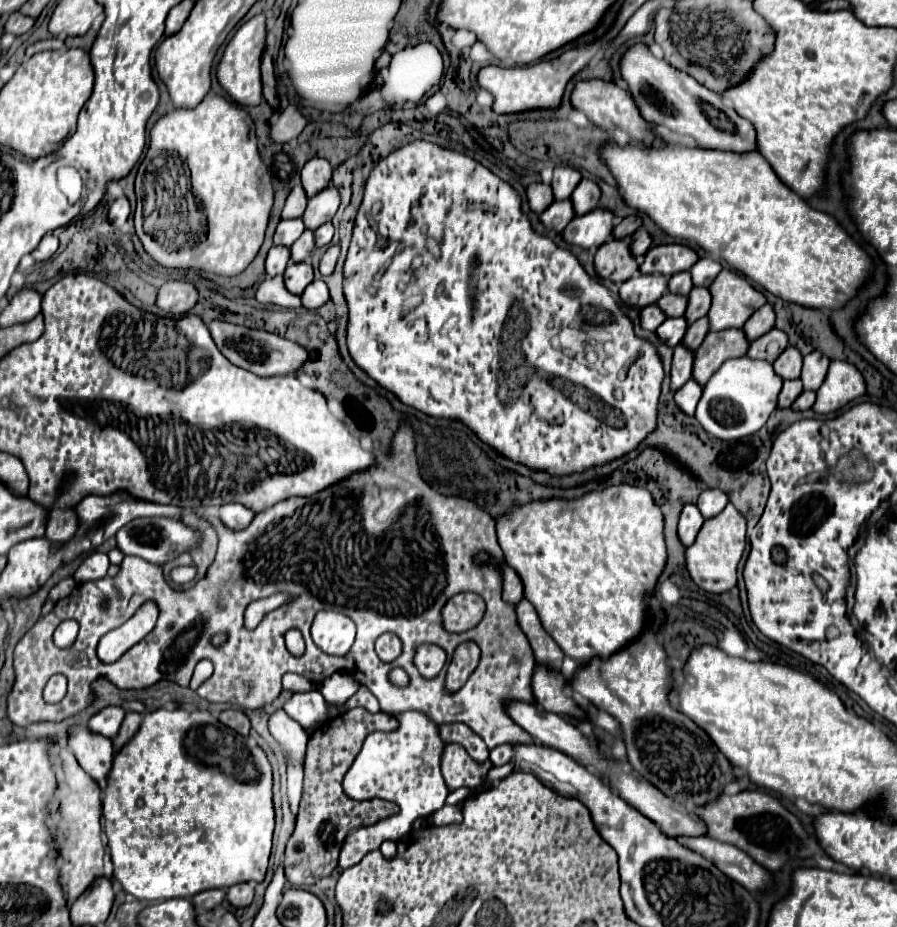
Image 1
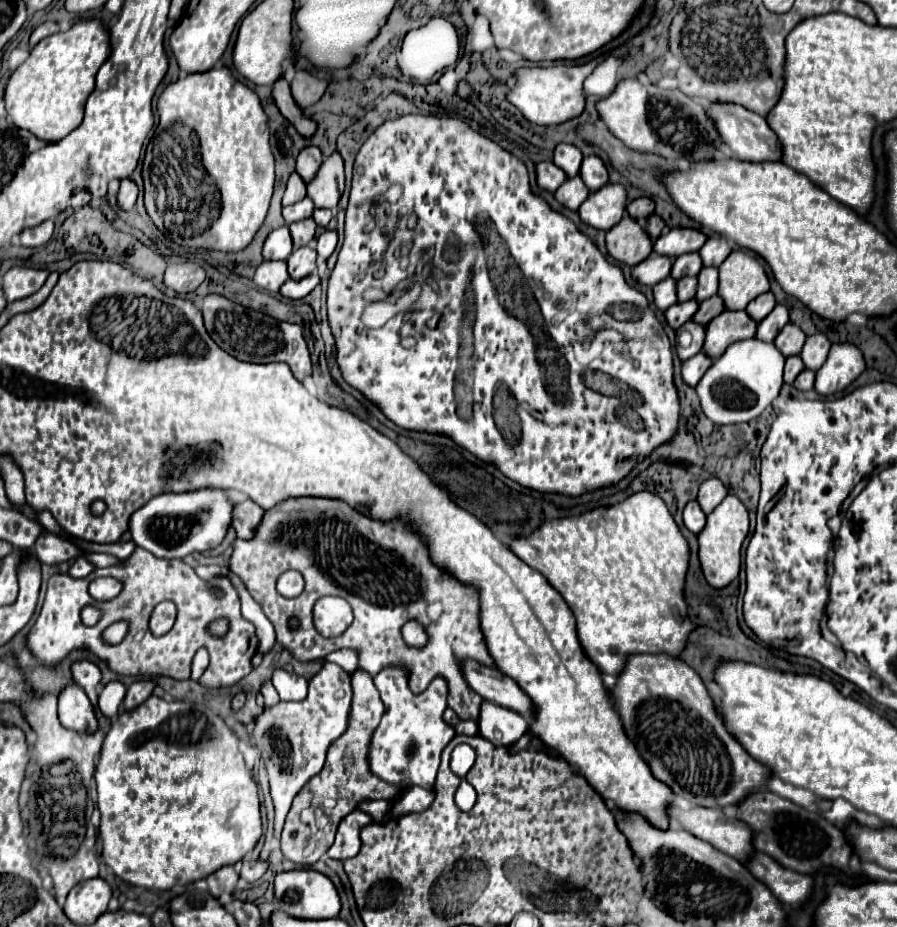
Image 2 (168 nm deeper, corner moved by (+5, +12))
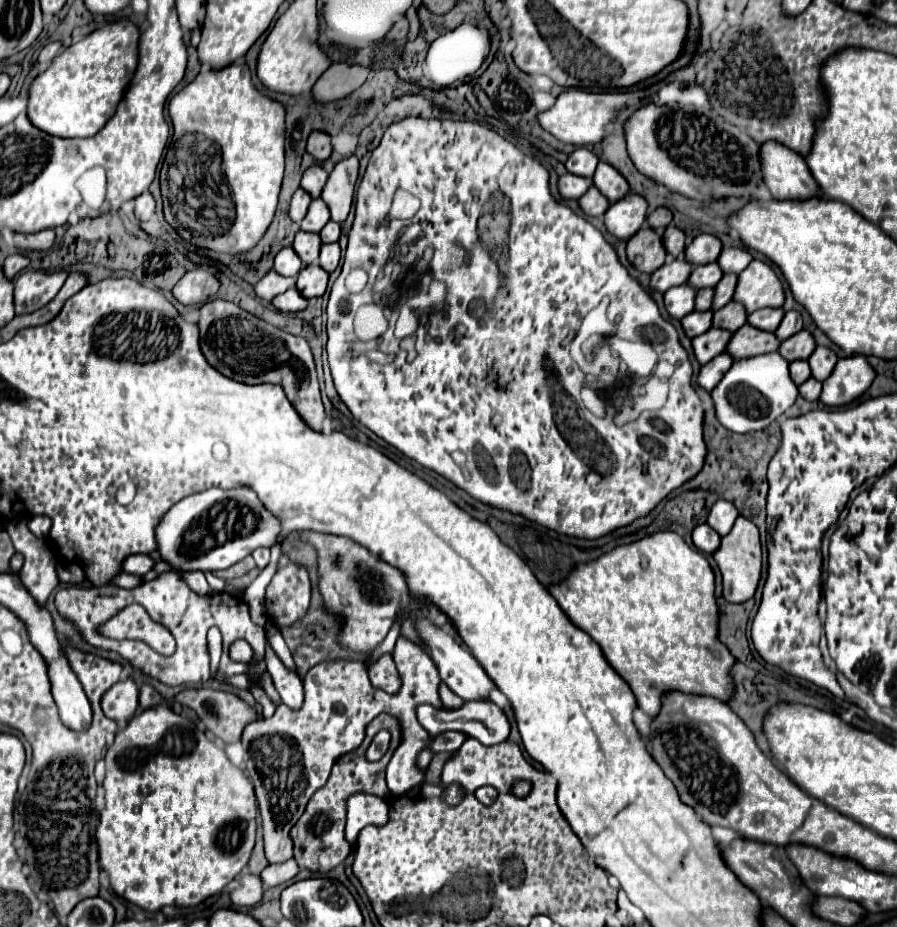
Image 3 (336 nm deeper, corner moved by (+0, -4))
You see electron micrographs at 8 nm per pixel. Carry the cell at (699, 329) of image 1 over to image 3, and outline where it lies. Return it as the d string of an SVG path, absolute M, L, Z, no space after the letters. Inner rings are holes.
M732 300L724 308L720 308L720 310L714 312L712 326L714 328L724 328L724 330L730 330L730 332L736 332L746 322L746 316L748 316L746 314L746 308L740 302Z

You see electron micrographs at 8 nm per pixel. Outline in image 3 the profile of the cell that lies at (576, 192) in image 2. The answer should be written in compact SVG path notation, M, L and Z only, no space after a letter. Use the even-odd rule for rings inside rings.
M592 186L580 200L580 208L588 214L588 216L604 216L604 212L608 210L610 202L600 194L600 190L596 186Z

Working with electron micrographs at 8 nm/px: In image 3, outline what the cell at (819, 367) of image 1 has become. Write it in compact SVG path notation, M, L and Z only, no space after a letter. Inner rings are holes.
M818 346L812 352L812 356L808 358L808 362L810 362L810 368L812 368L812 376L822 382L832 374L832 370L834 370L834 366L838 362L838 356L830 348Z

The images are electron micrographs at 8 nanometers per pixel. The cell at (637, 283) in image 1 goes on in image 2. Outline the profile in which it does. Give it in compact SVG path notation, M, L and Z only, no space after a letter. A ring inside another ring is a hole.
M651 254L639 266L633 266L631 278L643 286L655 286L661 280L665 280L669 276L669 272L671 272L671 258Z

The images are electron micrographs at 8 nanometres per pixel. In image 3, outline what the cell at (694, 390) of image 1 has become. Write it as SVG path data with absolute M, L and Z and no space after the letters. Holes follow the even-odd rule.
M726 352L712 358L708 364L702 366L700 374L698 374L698 384L706 390L714 390L716 384L722 380L722 376L728 372L728 368L732 366L732 356L728 356Z

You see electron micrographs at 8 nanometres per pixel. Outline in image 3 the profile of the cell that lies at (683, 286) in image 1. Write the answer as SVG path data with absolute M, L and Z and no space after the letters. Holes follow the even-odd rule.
M716 262L712 264L704 264L704 266L694 266L688 284L692 284L694 288L706 288L706 286L716 286L722 280L724 272L720 270L720 266Z

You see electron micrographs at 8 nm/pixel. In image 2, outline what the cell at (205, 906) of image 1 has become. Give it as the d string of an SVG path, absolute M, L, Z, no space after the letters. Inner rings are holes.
M225 866L225 868L219 868L217 872L213 872L211 876L207 876L207 888L209 888L211 896L219 898L221 894L231 894L237 880L239 880L239 874L235 872L235 868Z

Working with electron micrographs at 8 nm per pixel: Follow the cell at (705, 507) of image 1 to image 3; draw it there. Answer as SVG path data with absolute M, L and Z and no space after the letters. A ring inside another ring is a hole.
M720 498L720 500L712 506L712 510L710 510L708 524L710 524L720 536L726 536L726 534L732 530L736 518L738 518L736 506L734 506L732 502Z

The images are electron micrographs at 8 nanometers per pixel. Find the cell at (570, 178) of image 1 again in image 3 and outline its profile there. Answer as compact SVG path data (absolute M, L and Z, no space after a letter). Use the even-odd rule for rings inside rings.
M578 148L574 150L568 160L566 160L566 170L576 174L576 176L586 176L586 178L592 178L594 172L596 172L596 166L598 166L598 156L594 152L590 152L588 148Z

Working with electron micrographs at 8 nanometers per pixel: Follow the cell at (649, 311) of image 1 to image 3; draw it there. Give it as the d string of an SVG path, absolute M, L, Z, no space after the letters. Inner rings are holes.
M690 284L684 286L674 286L664 294L664 304L666 310L672 318L682 318L686 314L690 314L694 310L694 296L696 296L696 288L692 288Z

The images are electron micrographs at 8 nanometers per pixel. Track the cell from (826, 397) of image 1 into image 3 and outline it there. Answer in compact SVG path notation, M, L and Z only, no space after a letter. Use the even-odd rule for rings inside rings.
M864 356L842 358L828 380L824 380L820 400L826 406L850 404L870 388L874 376L876 374Z

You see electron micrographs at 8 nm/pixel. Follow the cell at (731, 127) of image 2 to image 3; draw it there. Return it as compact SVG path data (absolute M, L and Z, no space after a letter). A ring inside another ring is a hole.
M766 142L760 150L760 158L764 184L776 200L808 200L824 196L824 192L816 188L816 180L812 180L804 156L778 142Z

